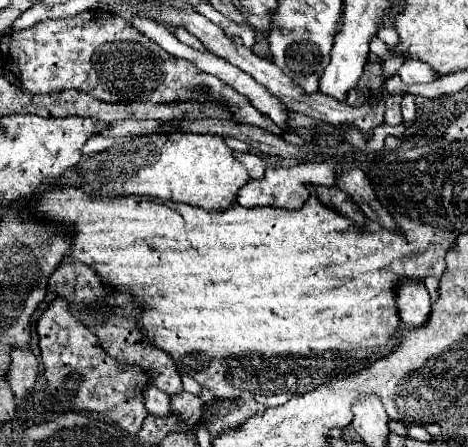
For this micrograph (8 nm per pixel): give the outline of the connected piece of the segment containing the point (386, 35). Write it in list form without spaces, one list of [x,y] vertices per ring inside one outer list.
[[[380,27],[380,31],[378,31],[378,37],[392,49],[392,47],[396,47],[396,43],[398,43],[398,33],[394,31],[394,27]]]

